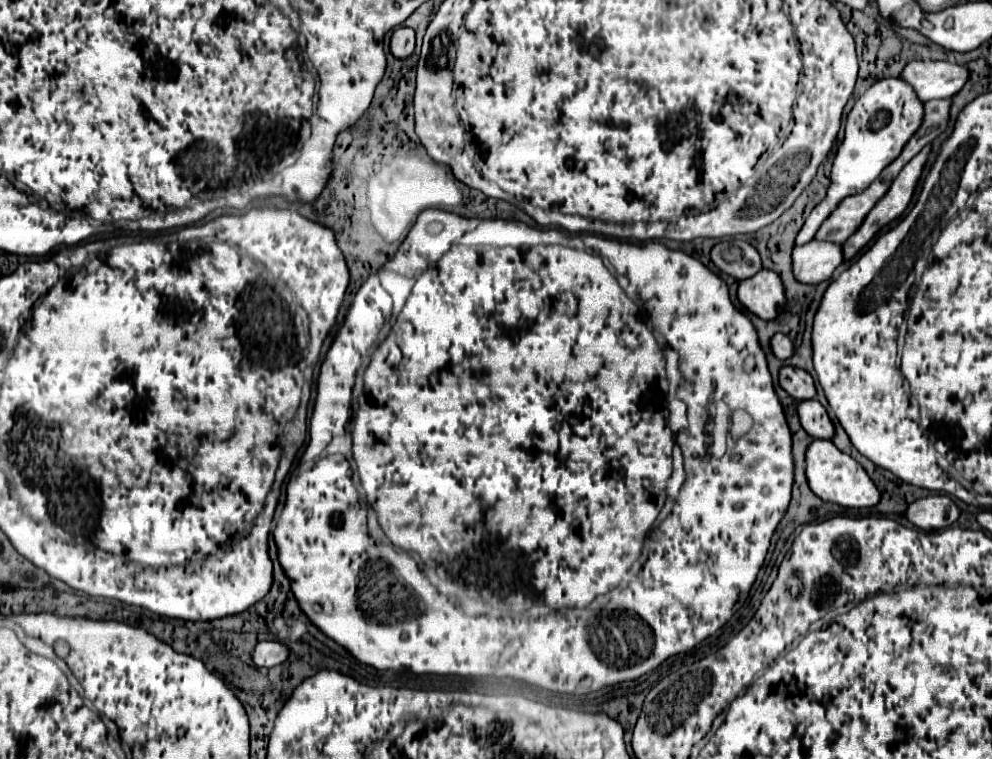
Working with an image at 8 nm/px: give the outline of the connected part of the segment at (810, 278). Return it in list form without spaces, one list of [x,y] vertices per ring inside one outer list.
[[[811,241],[797,245],[793,253],[793,273],[803,283],[823,283],[843,263],[843,245],[831,241]]]

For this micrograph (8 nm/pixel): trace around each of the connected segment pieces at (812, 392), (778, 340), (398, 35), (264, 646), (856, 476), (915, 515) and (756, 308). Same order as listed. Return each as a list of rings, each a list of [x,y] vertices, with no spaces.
[[[783,367],[779,373],[779,383],[797,401],[807,401],[807,399],[813,399],[817,395],[813,377],[803,369]]]
[[[777,333],[777,335],[773,337],[773,353],[775,353],[775,355],[777,355],[777,359],[781,359],[781,361],[791,359],[791,357],[793,357],[793,353],[795,353],[793,341],[791,341],[787,335]]]
[[[409,27],[395,29],[391,37],[391,53],[399,59],[405,59],[413,53],[413,49],[415,49],[415,31]]]
[[[261,641],[253,649],[251,657],[253,657],[253,663],[257,667],[267,667],[269,669],[269,667],[275,667],[275,665],[283,663],[287,659],[287,655],[289,655],[289,651],[283,643],[279,643],[279,641]]]
[[[823,439],[813,441],[813,445],[807,449],[807,481],[811,485],[811,491],[823,501],[831,501],[851,509],[875,507],[881,499],[881,491],[875,487],[865,469],[853,457],[841,453],[831,441]]]
[[[929,495],[909,505],[907,519],[923,531],[939,531],[959,519],[959,507],[947,495]]]
[[[761,269],[755,277],[741,281],[737,297],[745,309],[757,317],[771,321],[779,315],[781,307],[787,303],[785,285],[775,271]]]

